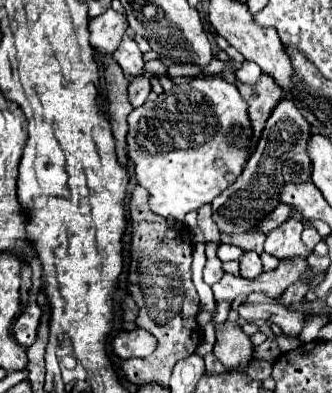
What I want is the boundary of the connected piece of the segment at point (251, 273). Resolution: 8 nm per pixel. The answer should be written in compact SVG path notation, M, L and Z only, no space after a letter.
M244 251L244 255L240 257L240 277L246 279L254 279L262 273L262 261L254 251Z

